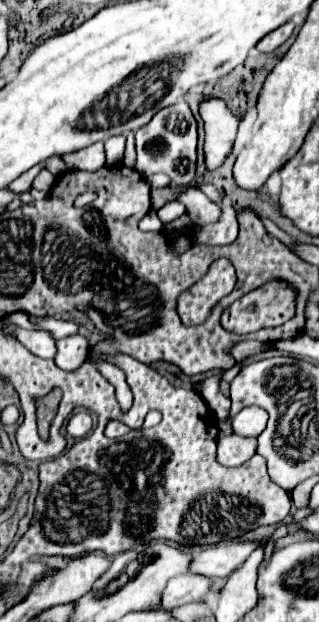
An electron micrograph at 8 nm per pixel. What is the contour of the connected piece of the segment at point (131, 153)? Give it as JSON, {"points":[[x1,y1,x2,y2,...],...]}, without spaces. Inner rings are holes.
{"points":[[128,134,128,140,126,140,126,152,124,152,124,166,130,166,134,168,136,166,136,150,134,150,134,134]]}

